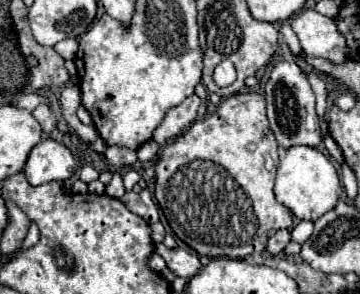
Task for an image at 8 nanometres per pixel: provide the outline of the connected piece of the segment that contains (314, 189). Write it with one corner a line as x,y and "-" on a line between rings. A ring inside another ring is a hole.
291,147
281,153
281,163
275,179
275,199
285,205
297,219
317,221
327,211
335,209
343,195
343,185
339,181
335,165
313,147

